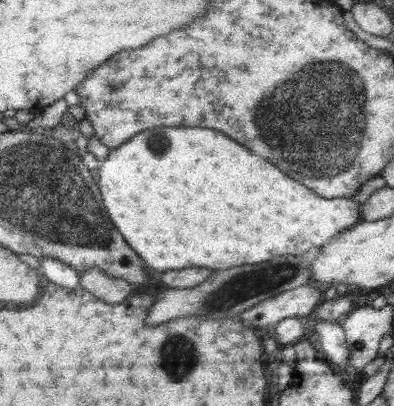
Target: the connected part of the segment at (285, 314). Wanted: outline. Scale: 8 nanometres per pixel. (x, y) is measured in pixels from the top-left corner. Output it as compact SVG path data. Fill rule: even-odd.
M313 283L301 285L242 311L241 322L247 328L273 330L279 322L289 317L305 321L303 317L310 317L324 299L323 288Z

